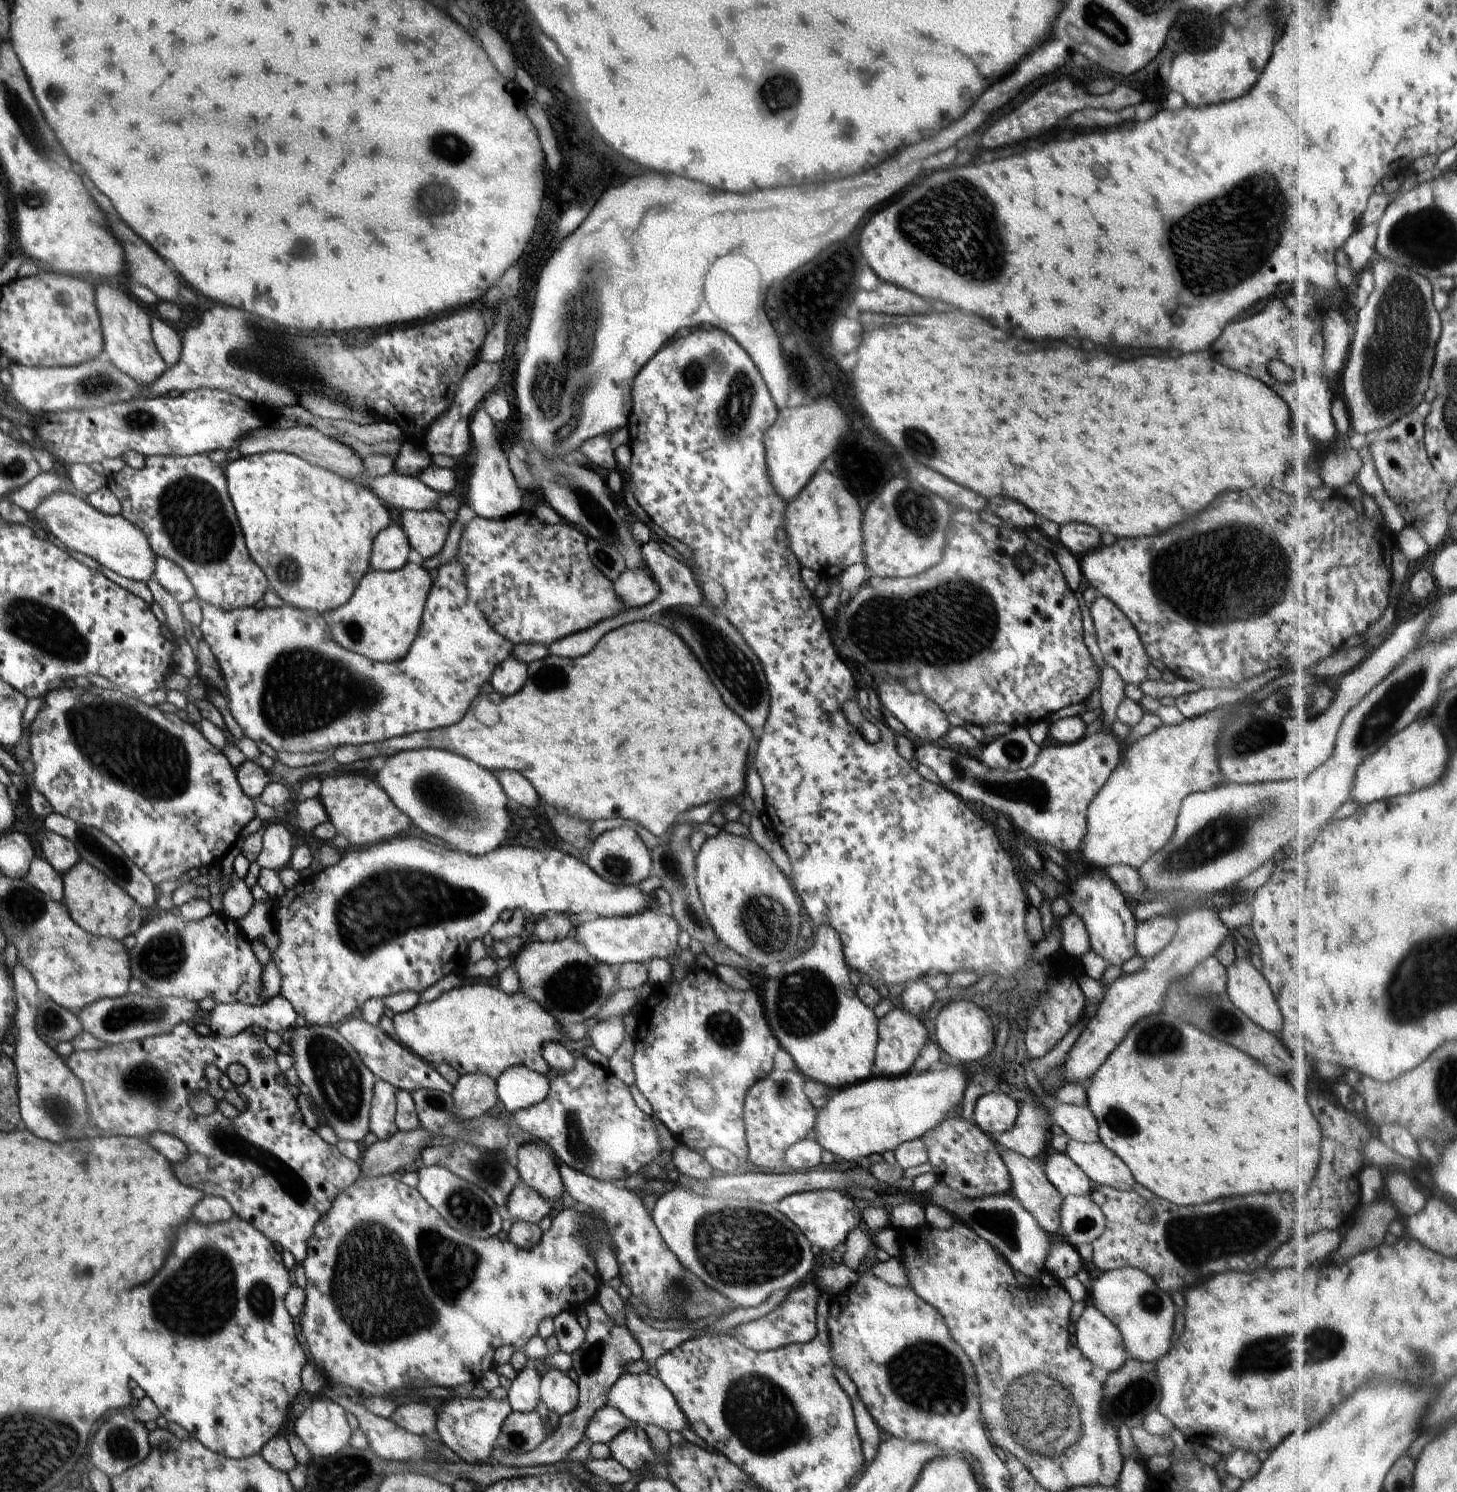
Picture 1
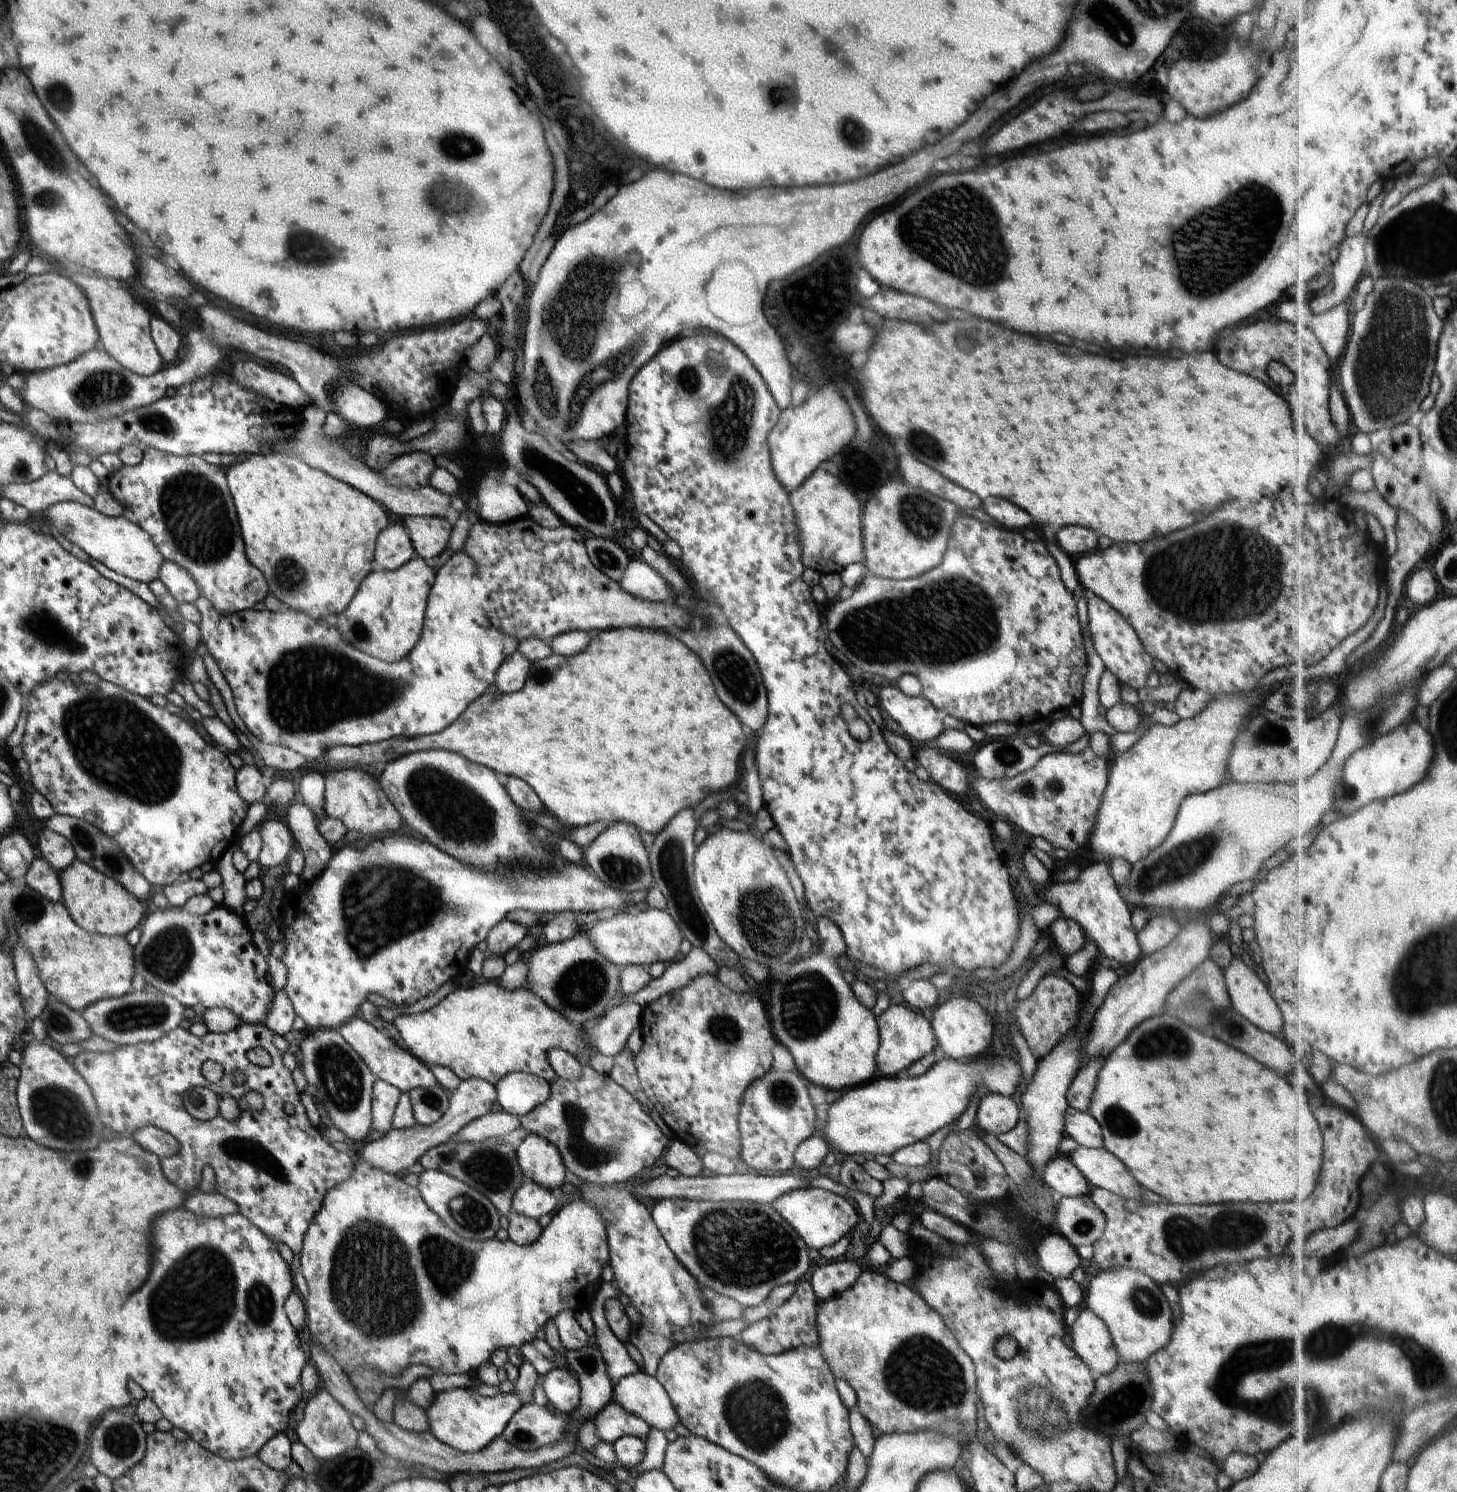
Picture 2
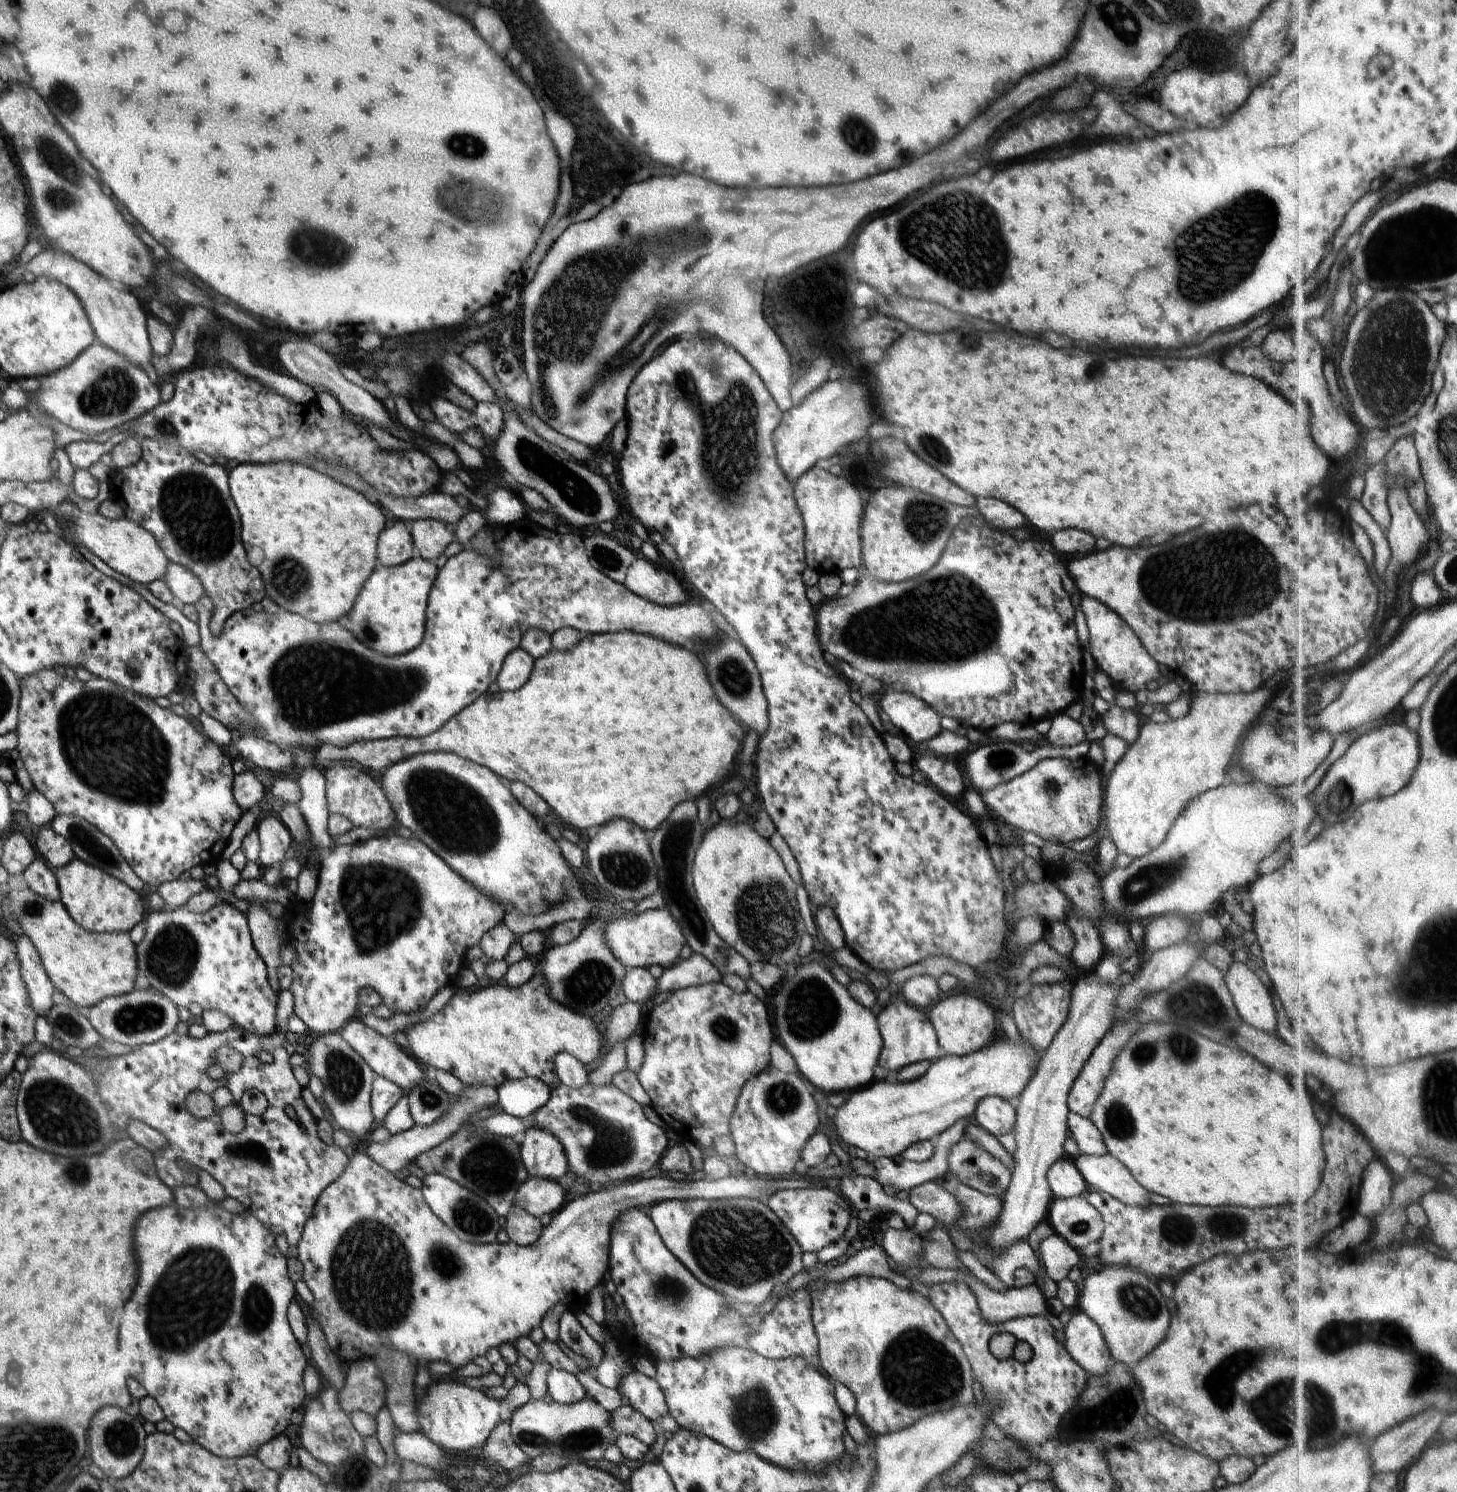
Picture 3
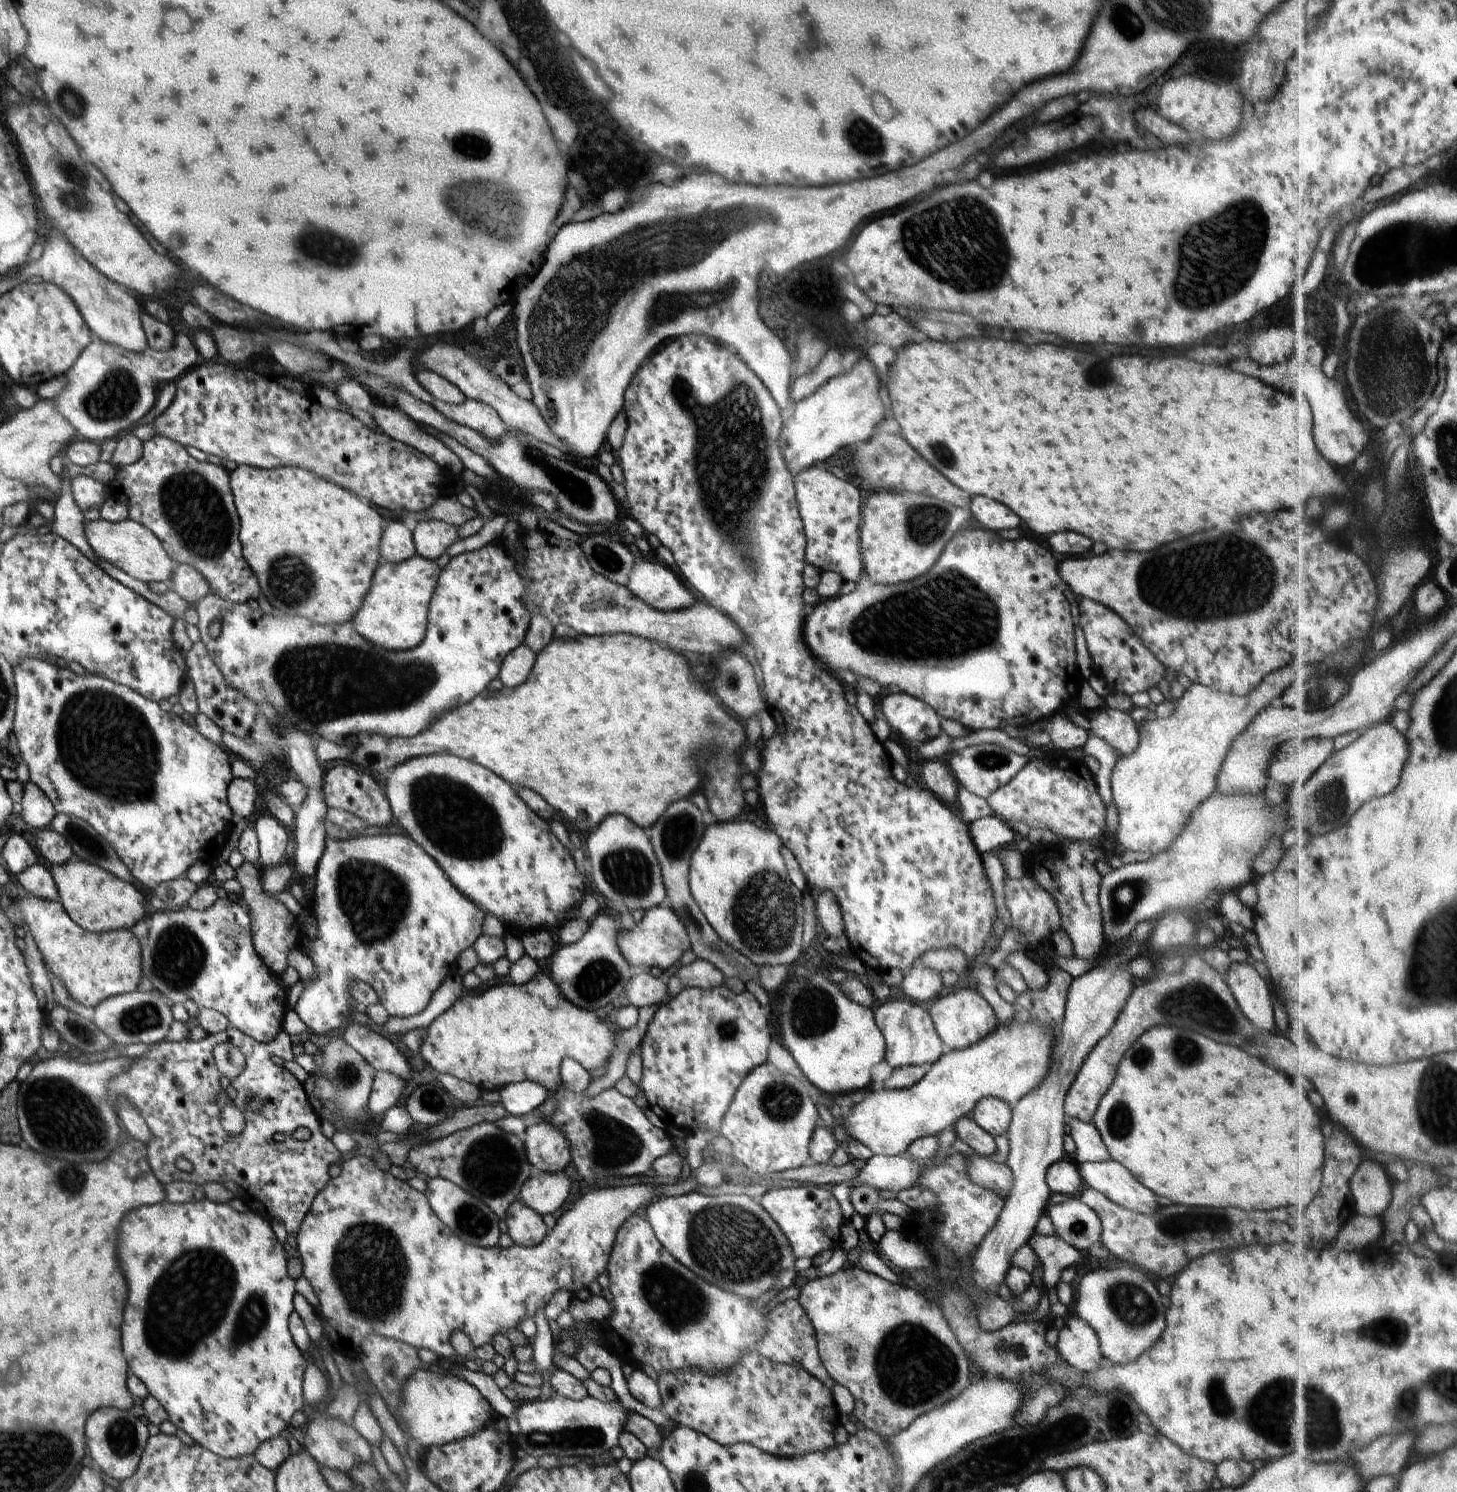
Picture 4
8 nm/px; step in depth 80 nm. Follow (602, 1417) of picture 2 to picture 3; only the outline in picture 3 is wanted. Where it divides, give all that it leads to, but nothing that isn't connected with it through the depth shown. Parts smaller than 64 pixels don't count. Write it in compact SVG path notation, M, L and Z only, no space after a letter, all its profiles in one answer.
M624 1404L611 1413L613 1433L618 1435L632 1435L649 1447L656 1440L656 1425L652 1424L641 1412L628 1404Z

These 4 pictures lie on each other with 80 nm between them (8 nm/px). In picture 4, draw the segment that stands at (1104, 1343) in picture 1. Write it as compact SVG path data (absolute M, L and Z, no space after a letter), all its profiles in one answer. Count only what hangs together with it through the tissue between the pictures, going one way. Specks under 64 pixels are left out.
M1070 1316L1058 1331L1057 1353L1079 1371L1093 1371L1102 1364L1099 1340L1092 1327L1078 1316Z

